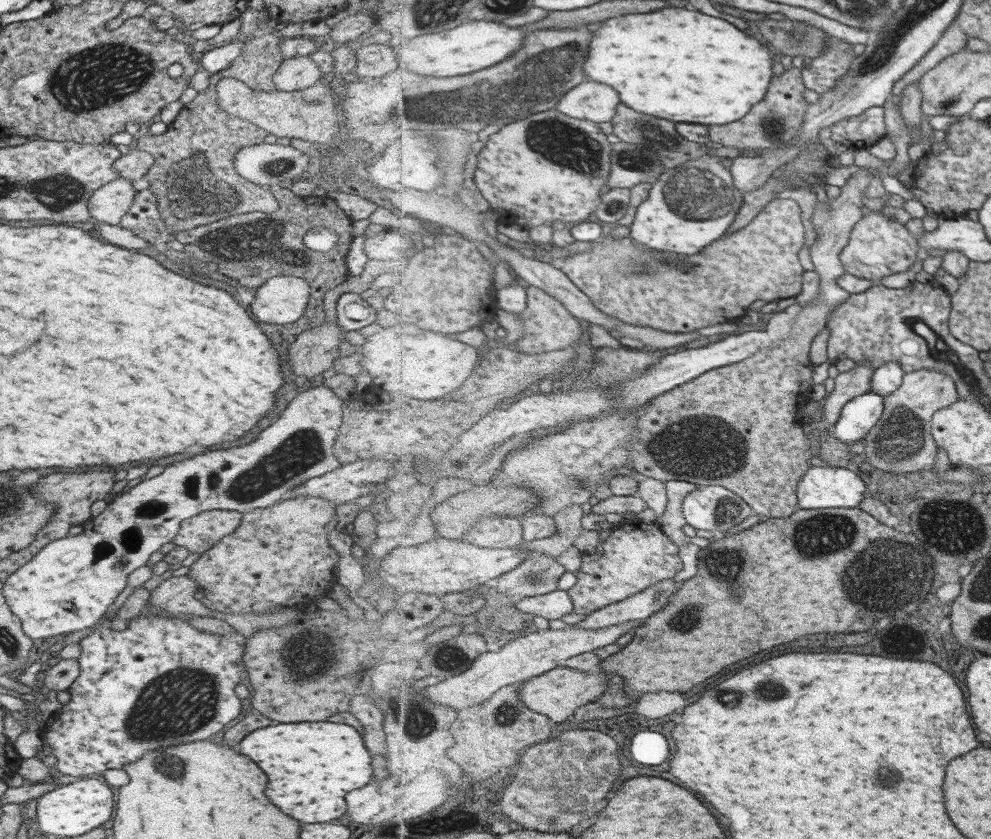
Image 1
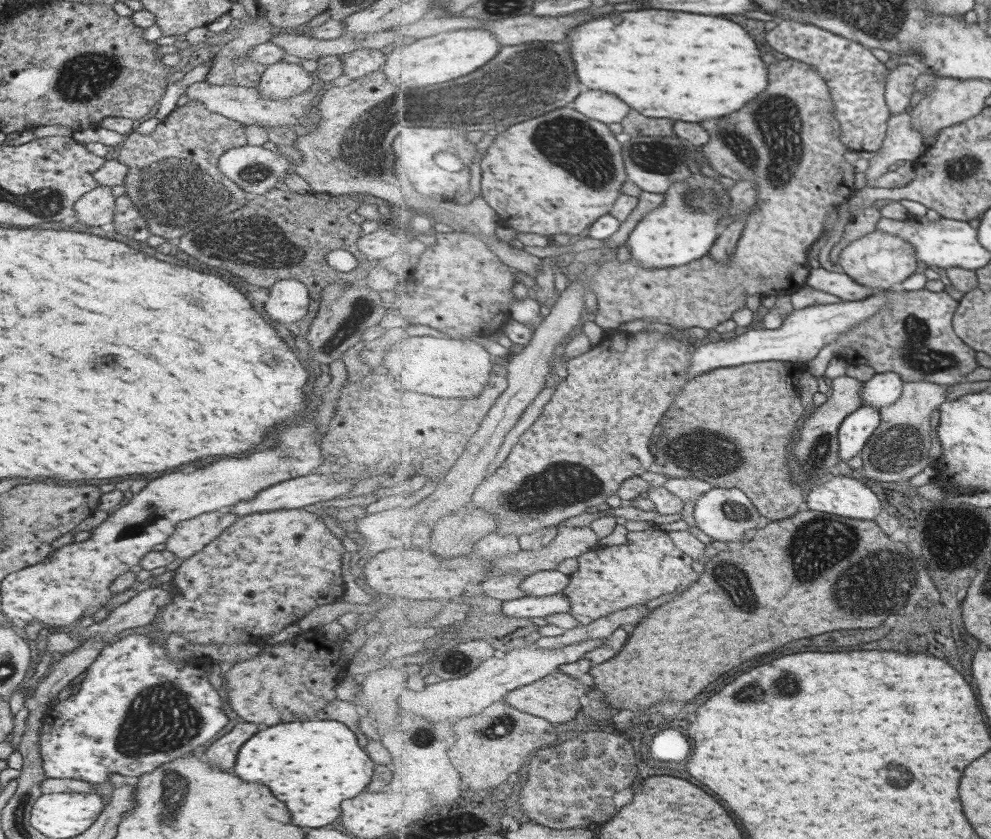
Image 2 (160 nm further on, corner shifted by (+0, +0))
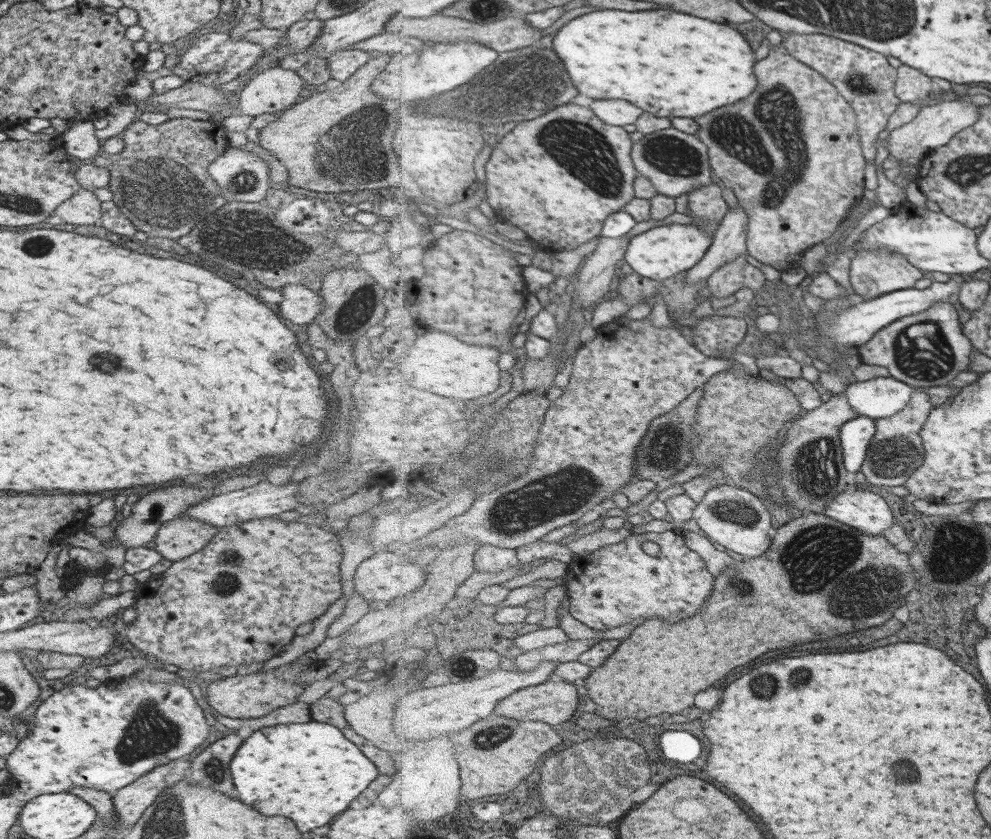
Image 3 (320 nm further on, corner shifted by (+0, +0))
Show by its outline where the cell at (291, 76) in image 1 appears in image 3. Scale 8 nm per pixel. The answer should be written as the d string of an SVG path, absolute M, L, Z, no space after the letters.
M279 65L259 71L238 91L239 114L255 117L264 112L277 115L294 105L304 81L295 71Z

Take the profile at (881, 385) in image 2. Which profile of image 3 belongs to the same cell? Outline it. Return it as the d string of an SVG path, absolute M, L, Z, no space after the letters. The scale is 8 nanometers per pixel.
M888 376L865 382L856 380L845 393L860 416L878 420L901 412L909 404L914 392L910 384Z

